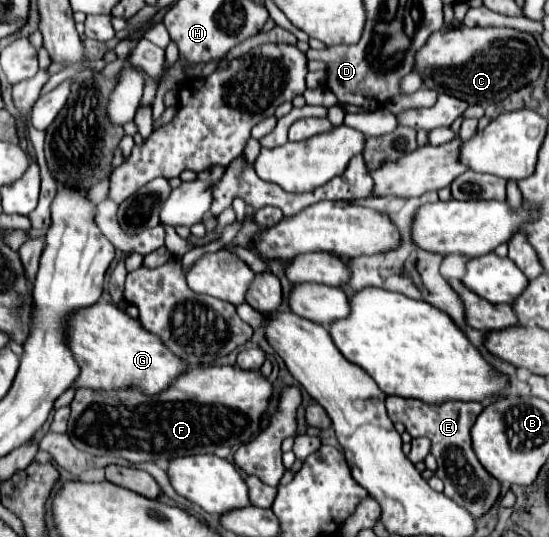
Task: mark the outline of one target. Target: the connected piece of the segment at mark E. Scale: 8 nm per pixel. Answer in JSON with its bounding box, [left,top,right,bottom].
[386,396,500,518]

